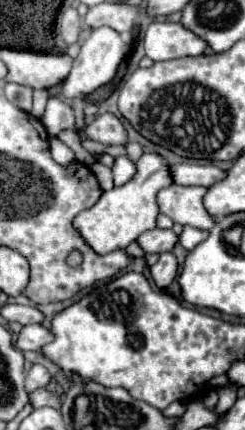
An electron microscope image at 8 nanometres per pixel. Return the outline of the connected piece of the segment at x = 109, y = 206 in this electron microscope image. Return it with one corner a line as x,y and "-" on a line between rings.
143,153
141,159
137,161
135,177
123,187
113,187
111,191
105,191
93,207
81,211
75,217
75,227
79,227
83,239
99,255
115,251
119,247
127,247
141,233
155,229
155,219
159,215
155,197
163,187
169,187
171,183
173,183
173,175
171,175
169,161
159,153

